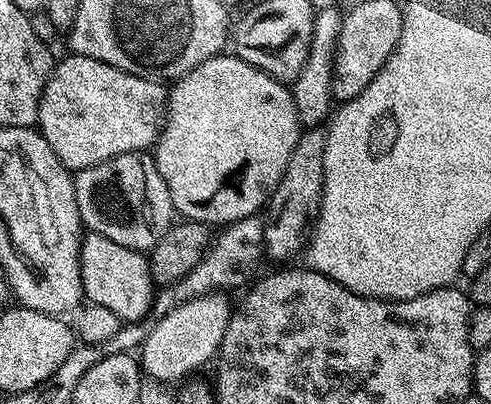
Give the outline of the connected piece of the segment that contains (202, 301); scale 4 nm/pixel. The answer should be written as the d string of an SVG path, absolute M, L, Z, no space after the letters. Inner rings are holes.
M225 293L200 295L167 313L150 326L144 343L139 348L141 370L146 376L161 383L173 383L192 371L197 371L205 362L212 360L221 348L223 333L231 314L230 296Z

